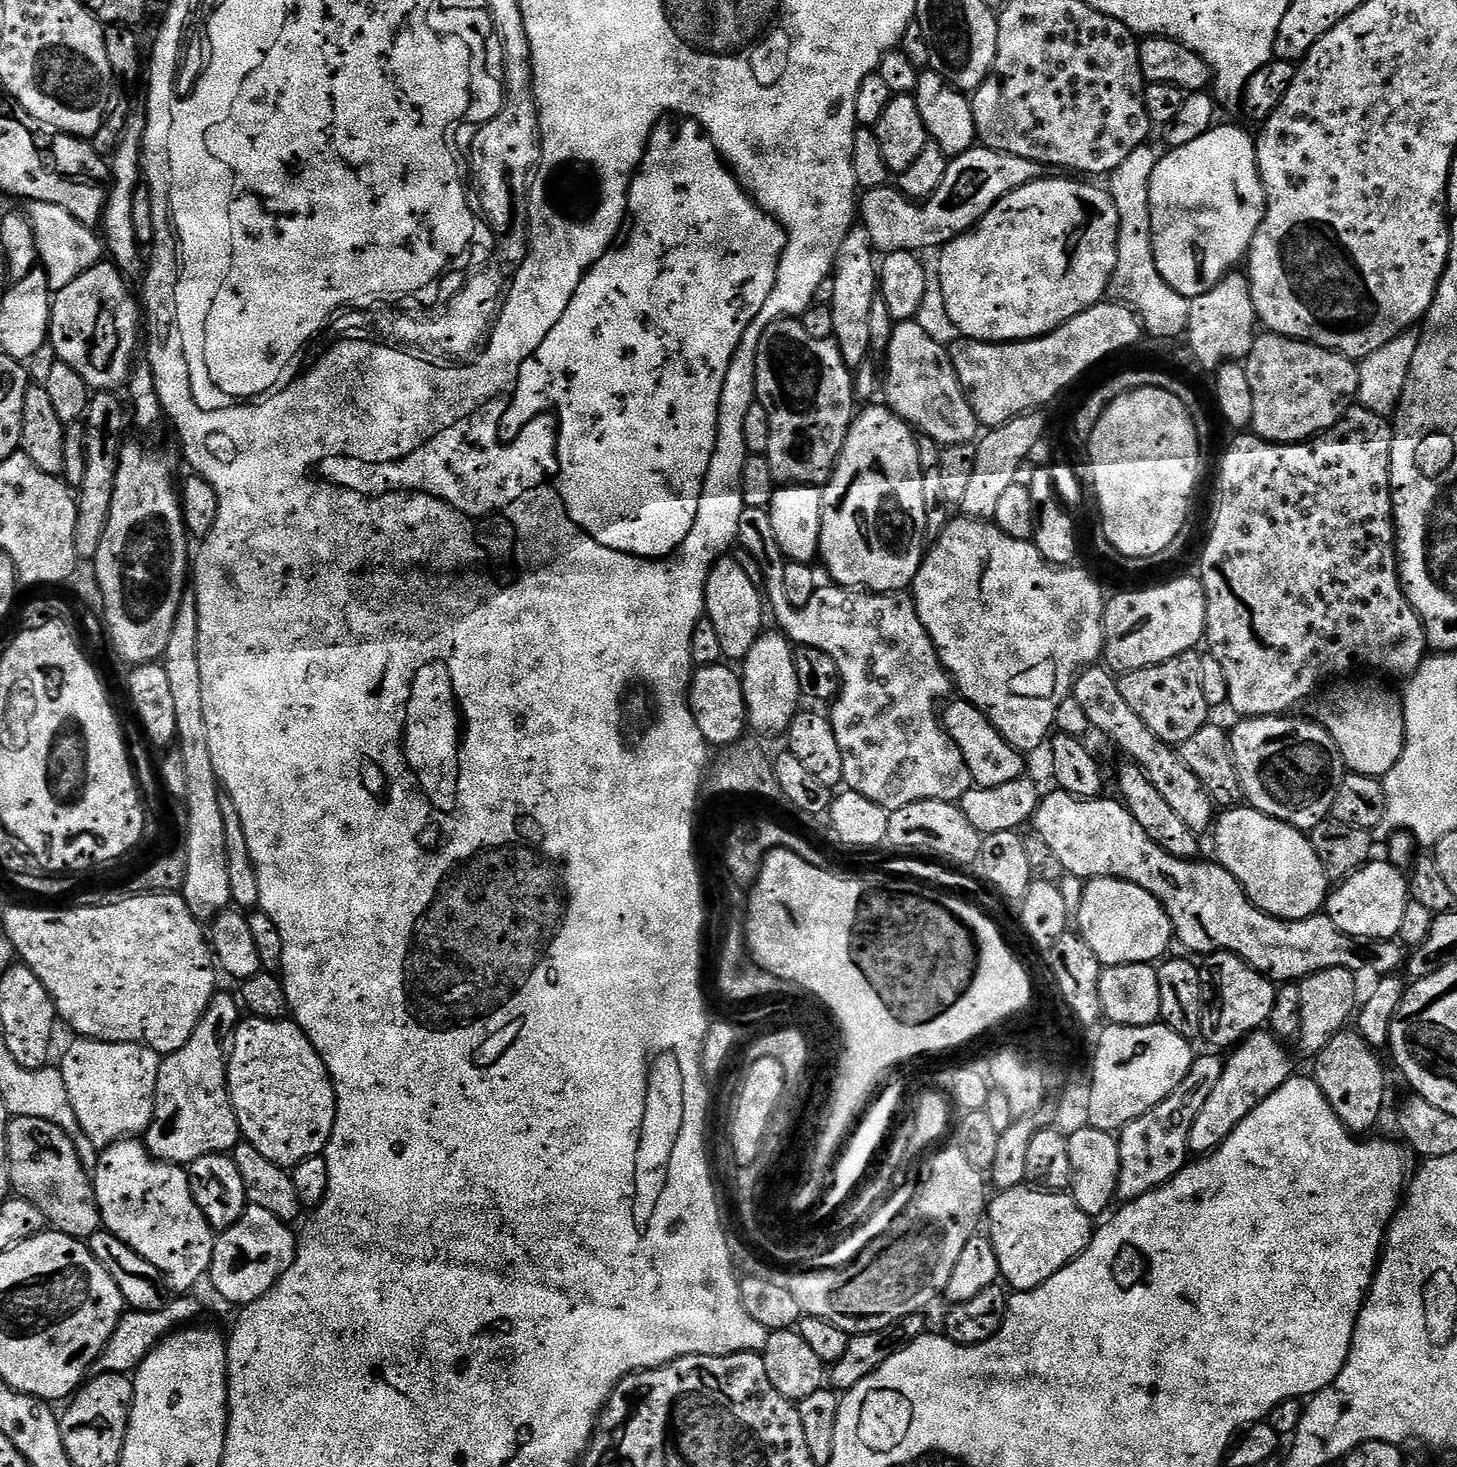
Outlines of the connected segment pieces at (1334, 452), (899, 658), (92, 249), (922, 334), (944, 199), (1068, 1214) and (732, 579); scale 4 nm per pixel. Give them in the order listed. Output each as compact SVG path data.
M1353 406L1345 412L1344 416L1335 424L1333 428L1327 428L1318 436L1313 436L1310 440L1302 440L1298 444L1274 444L1271 440L1264 440L1255 434L1236 434L1228 444L1228 449L1224 452L1224 457L1220 460L1220 473L1216 476L1216 509L1212 512L1212 529L1208 532L1208 541L1204 544L1204 553L1200 556L1200 572L1198 579L1204 593L1206 594L1206 644L1209 644L1210 654L1218 658L1218 663L1222 665L1222 670L1226 674L1226 686L1228 687L1227 707L1233 708L1240 718L1251 718L1253 716L1283 716L1291 713L1291 708L1295 704L1300 704L1323 680L1328 680L1331 676L1344 676L1347 672L1352 672L1355 668L1373 668L1376 672L1385 672L1388 676L1401 676L1407 678L1418 670L1418 666L1423 662L1425 656L1429 655L1430 645L1428 635L1424 629L1424 622L1410 606L1410 602L1404 597L1404 586L1400 583L1400 562L1396 554L1396 524L1392 520L1392 433L1393 425L1385 417L1374 414L1370 410Z
M745 508L738 518L739 547L744 548L758 562L764 579L763 591L770 616L776 619L775 627L783 632L793 645L822 650L834 658L834 666L840 671L840 693L831 701L830 719L834 726L834 738L842 749L843 787L850 792L878 802L889 812L914 802L937 800L947 804L958 802L966 790L974 785L972 775L962 758L962 750L946 734L942 723L942 705L953 695L952 677L940 661L926 626L918 618L918 610L911 595L877 594L867 590L853 590L839 586L817 587L814 598L806 606L790 606L782 591L782 574L786 563L784 555L774 542L774 529L767 508Z
M29 200L26 204L26 215L34 230L40 255L39 267L48 276L49 293L60 292L66 286L70 286L74 278L86 274L86 270L101 263L106 252L101 237L97 233L95 236L92 233L95 231L89 225L78 222L78 218L70 214L70 210L62 210L62 206L54 206L50 202Z
M905 320L893 327L886 359L888 381L883 381L882 392L888 395L887 407L897 416L941 446L970 444L977 439L976 415L964 397L949 349L943 348L920 322Z
M973 146L960 156L949 159L946 178L942 178L938 190L929 200L907 200L899 187L885 186L883 188L869 188L859 197L858 220L868 236L868 240L877 253L914 252L924 254L927 248L939 250L945 244L958 238L963 232L971 232L976 223L992 209L1006 194L1018 190L1035 180L1045 179L1045 165L1034 162L1030 158L1018 158L1014 154L995 152L983 146Z
M1035 1186L1006 1188L997 1191L986 1205L986 1234L992 1239L994 1254L998 1254L1003 1283L1013 1293L1029 1292L1042 1286L1042 1282L1054 1278L1054 1274L1058 1274L1062 1266L1074 1262L1074 1258L1078 1258L1078 1254L1088 1248L1093 1231L1093 1217L1082 1211L1071 1195L1060 1190L1041 1190Z
M721 558L710 570L704 591L704 610L706 619L714 622L714 630L718 630L724 660L743 662L746 654L750 654L750 646L754 646L765 627L766 604L762 599L761 589L750 582L749 576L742 571L742 566L738 566L735 558Z

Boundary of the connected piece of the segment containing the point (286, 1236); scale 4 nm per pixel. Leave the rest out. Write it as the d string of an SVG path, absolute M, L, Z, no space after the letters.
M249 1204L242 1218L234 1226L223 1229L216 1237L210 1281L212 1288L224 1300L243 1306L262 1298L290 1270L296 1257L297 1233L291 1232L283 1220L274 1218L270 1210Z

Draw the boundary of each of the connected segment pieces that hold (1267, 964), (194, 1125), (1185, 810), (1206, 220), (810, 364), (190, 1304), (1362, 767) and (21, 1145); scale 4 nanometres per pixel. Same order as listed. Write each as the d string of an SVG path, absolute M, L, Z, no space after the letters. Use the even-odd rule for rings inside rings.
M1052 790L1040 801L1035 816L1030 824L1035 835L1042 838L1042 842L1050 845L1054 850L1058 862L1062 862L1065 873L1078 876L1087 882L1093 877L1102 879L1125 880L1134 886L1142 887L1154 896L1164 908L1172 923L1172 930L1177 941L1181 940L1192 952L1203 953L1204 936L1213 945L1213 949L1222 952L1233 952L1238 958L1252 967L1255 972L1261 972L1265 978L1273 982L1299 982L1313 976L1316 972L1331 968L1345 968L1357 974L1363 974L1371 964L1376 964L1376 976L1383 978L1391 976L1397 971L1400 964L1401 945L1395 939L1391 940L1362 940L1359 936L1351 936L1338 926L1327 914L1308 916L1304 920L1280 920L1276 916L1266 914L1250 897L1244 893L1244 888L1236 881L1234 874L1230 874L1221 864L1209 862L1203 864L1203 859L1183 860L1174 858L1174 854L1166 854L1162 846L1158 846L1134 822L1134 814L1125 808L1119 799L1083 800L1071 796L1069 792Z
M224 990L217 991L194 1034L190 1034L190 1042L161 1059L152 1125L146 1133L148 1153L154 1159L187 1166L215 1152L231 1153L241 1143L238 1118L228 1093L226 1059L226 1041L241 1019L242 1008L237 997Z
M1107 667L1085 668L1072 683L1071 699L1082 706L1092 728L1095 731L1097 728L1114 747L1121 748L1128 755L1125 757L1138 765L1150 782L1154 782L1154 790L1162 794L1165 802L1177 812L1182 822L1186 822L1186 826L1190 826L1190 830L1204 834L1207 828L1209 831L1213 827L1212 795L1204 789L1202 782L1198 782L1198 778L1194 778L1190 766L1180 760L1179 751L1173 745L1162 742L1162 738L1158 738L1158 734L1154 734L1154 730L1150 730L1150 726L1146 726L1146 722L1142 722L1134 710L1130 710L1126 698L1122 698L1119 679Z
M1224 124L1221 128L1213 126L1204 130L1192 142L1165 151L1165 153L1165 156L1161 155L1157 159L1154 174L1150 178L1150 230L1152 231L1154 262L1158 266L1158 274L1162 274L1162 278L1171 288L1178 294L1191 298L1198 294L1206 294L1206 290L1210 290L1210 286L1218 286L1220 279L1226 273L1233 271L1239 265L1236 264L1239 260L1241 263L1247 257L1248 248L1252 245L1254 234L1264 217L1264 205L1266 203L1264 184L1260 180L1260 171L1256 165L1256 141L1253 133L1248 133L1246 129L1239 128L1236 124Z
M781 318L766 326L762 330L762 338L758 338L756 351L755 399L766 406L766 414L770 414L770 446L766 455L770 470L774 470L777 485L827 484L842 454L852 418L858 411L854 372L842 358L835 339L813 338L811 334L806 334L806 330L802 330L796 318Z
M180 1294L169 1299L168 1305L162 1310L150 1310L149 1312L138 1312L135 1310L125 1311L121 1316L114 1334L106 1342L106 1346L100 1352L94 1368L97 1373L102 1372L123 1372L125 1374L135 1373L140 1363L160 1345L161 1340L170 1333L185 1326L191 1325L200 1316L200 1304L195 1300L195 1295Z
M1348 684L1320 700L1315 719L1338 746L1345 769L1383 778L1404 749L1404 702L1399 695L1376 684Z
M11 1117L6 1130L6 1150L12 1192L34 1202L55 1231L82 1241L101 1231L100 1207L89 1169L82 1166L72 1139L54 1126L54 1122L42 1118Z

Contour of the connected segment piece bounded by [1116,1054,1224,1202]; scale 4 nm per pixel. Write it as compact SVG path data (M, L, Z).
M1197 1055L1186 1078L1182 1078L1180 1085L1165 1100L1120 1129L1120 1173L1116 1194L1121 1201L1131 1202L1150 1190L1161 1188L1189 1163L1190 1126L1194 1126L1202 1106L1206 1106L1206 1098L1210 1098L1214 1086L1218 1086L1218 1078L1222 1078L1224 1069L1224 1060L1216 1057L1219 1055L1208 1055L1212 1056Z

